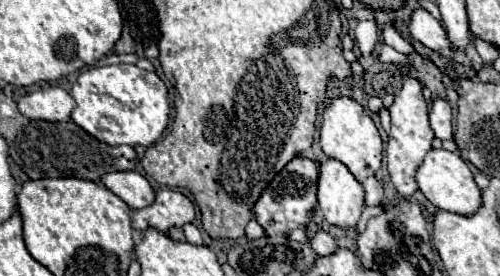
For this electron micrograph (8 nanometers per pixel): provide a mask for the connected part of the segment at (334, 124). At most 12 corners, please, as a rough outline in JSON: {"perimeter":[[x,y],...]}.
{"perimeter":[[349,97],[333,99],[321,147],[359,183],[381,169],[381,135]]}

